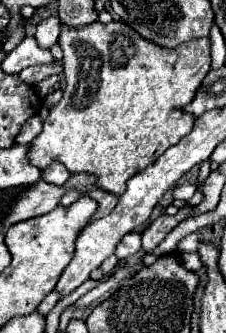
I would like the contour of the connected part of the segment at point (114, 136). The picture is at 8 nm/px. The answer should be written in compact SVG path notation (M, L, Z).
M94 22L80 30L62 28L58 44L64 50L64 96L48 112L44 130L32 140L32 148L26 158L32 166L40 168L40 172L58 160L70 174L92 174L96 176L98 188L122 196L130 176L154 164L162 152L178 144L192 130L194 116L180 108L194 98L198 84L210 70L210 40L192 40L166 52L166 48L158 48L148 40L142 40L122 22Z

